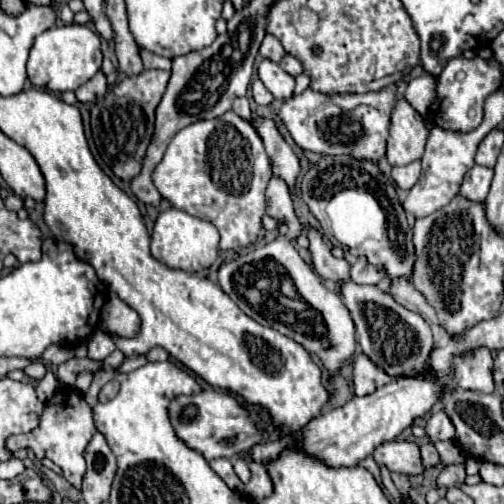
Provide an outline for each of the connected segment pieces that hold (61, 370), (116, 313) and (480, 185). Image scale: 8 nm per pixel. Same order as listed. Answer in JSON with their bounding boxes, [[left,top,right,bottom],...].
[[56,359,100,383],[102,293,140,337],[460,165,494,203]]

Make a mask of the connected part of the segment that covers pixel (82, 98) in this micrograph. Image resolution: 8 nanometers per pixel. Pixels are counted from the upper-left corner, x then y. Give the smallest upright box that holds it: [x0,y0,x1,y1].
[76,71,106,103]

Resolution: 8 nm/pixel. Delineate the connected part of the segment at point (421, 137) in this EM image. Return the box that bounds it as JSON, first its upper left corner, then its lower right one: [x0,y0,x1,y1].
[386,99,428,165]

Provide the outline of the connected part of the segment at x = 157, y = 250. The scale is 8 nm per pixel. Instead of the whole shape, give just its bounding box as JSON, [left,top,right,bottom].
[150,209,218,273]

